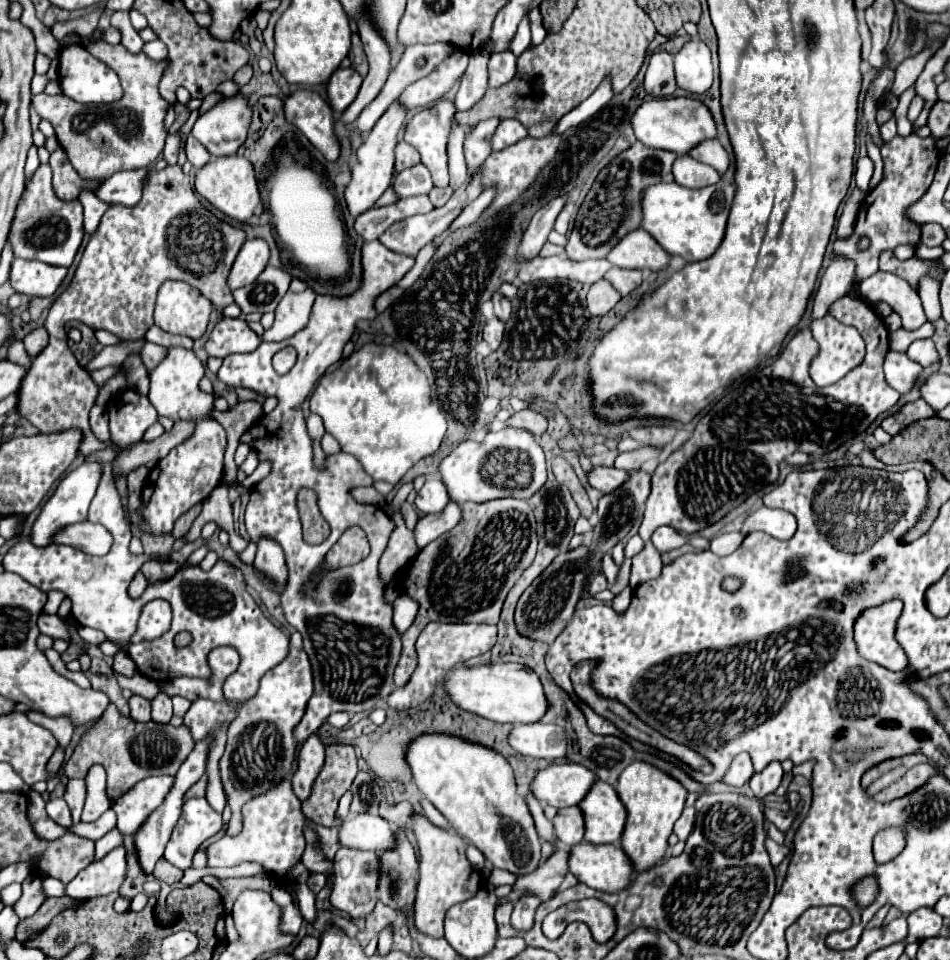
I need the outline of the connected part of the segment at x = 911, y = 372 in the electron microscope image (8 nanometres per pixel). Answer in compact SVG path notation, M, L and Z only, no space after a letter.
M888 351L884 361L884 375L886 375L886 383L892 389L896 389L902 395L910 393L918 383L920 373L922 373L922 367L916 361L908 359L904 353Z

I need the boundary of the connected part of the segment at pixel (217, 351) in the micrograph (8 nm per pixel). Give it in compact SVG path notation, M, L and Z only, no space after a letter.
M224 317L212 329L204 347L208 355L224 359L226 355L232 353L250 353L258 345L260 345L260 337L248 327L248 323L242 317L236 319Z

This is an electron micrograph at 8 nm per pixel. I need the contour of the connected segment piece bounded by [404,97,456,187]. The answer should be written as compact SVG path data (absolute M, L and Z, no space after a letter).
M442 97L430 109L422 109L412 115L404 125L404 141L418 149L436 187L446 187L448 183L446 143L450 133L450 117L454 113L454 103Z

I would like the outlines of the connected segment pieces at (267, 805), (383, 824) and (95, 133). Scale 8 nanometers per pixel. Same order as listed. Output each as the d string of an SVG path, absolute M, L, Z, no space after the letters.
M288 781L276 783L272 791L264 795L254 795L242 807L242 831L236 837L222 837L220 841L206 848L209 867L231 867L242 861L256 861L266 869L272 869L282 877L294 863L300 861L304 853L304 815L300 809L300 799L292 793Z
M358 813L342 821L338 837L344 847L382 851L394 845L394 827L380 815Z
M106 41L90 43L86 45L86 49L116 71L124 87L122 99L104 105L82 105L68 99L66 95L40 93L32 97L32 107L42 119L48 119L52 123L62 149L66 151L72 167L82 179L104 181L116 171L152 167L162 153L164 139L168 135L164 119L170 103L162 99L158 91L168 59L152 61L144 51L130 53L124 45L110 45Z

